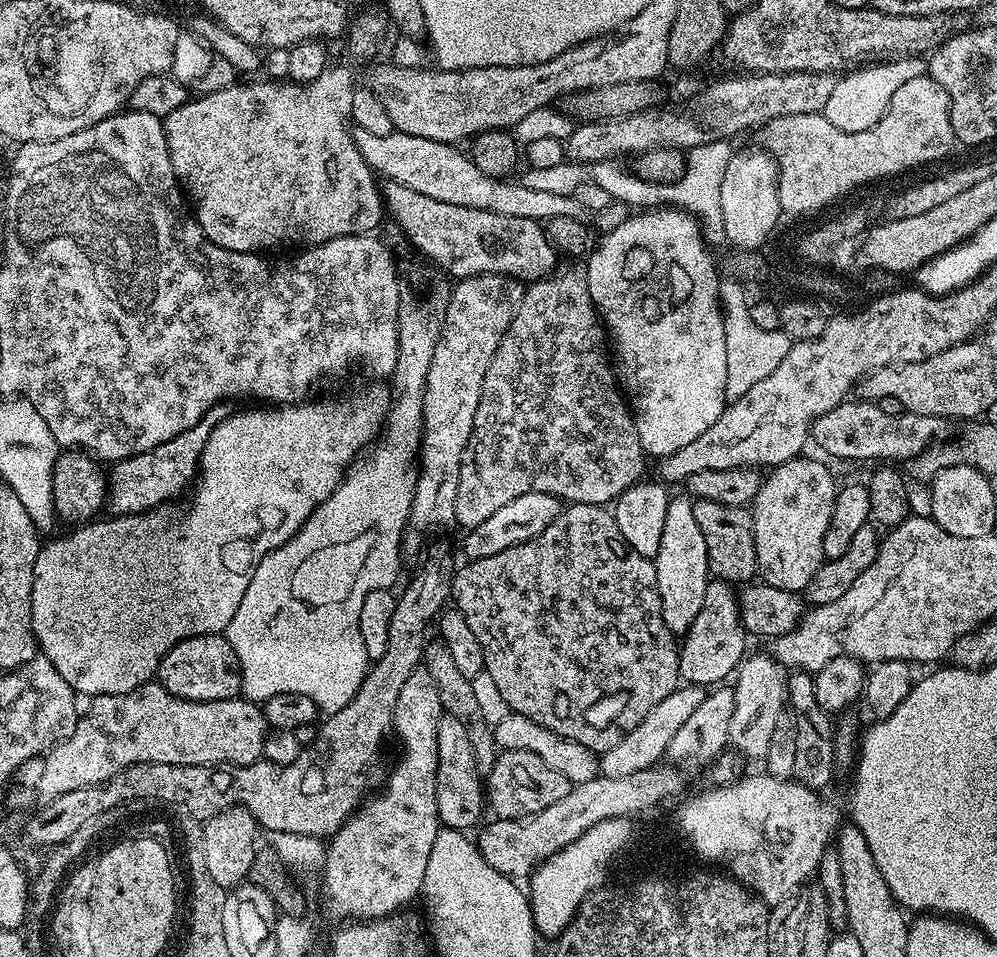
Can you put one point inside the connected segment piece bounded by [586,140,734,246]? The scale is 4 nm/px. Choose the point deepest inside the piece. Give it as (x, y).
(699, 191)

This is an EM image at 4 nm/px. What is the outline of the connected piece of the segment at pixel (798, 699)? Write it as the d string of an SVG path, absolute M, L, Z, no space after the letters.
M793 671L786 680L786 704L795 719L795 763L793 777L807 788L824 790L838 772L836 762L836 724L833 713L822 710L814 694L814 676L810 672Z

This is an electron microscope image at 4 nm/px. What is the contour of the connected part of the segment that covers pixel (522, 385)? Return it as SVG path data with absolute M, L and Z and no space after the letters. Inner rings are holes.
M583 271L559 272L549 274L544 279L529 283L525 287L522 302L516 307L514 318L494 358L490 358L490 370L486 370L486 382L482 382L482 398L478 398L478 414L474 414L474 430L462 454L462 470L458 474L456 524L459 527L462 526L461 529L467 530L480 525L481 522L486 522L490 514L496 513L500 507L506 506L506 502L519 498L521 494L550 494L557 496L561 502L608 506L615 502L631 484L637 483L645 475L646 453L644 447L640 445L636 423L632 421L632 409L618 383L617 369L615 372L611 362L608 361L606 329L590 298L588 277Z

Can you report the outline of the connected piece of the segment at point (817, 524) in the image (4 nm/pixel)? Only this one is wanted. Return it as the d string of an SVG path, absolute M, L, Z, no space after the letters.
M808 454L795 460L787 460L777 464L763 477L760 492L750 505L754 522L754 546L756 547L756 566L763 583L778 586L778 590L790 590L803 593L807 589L810 578L818 574L824 563L822 538L826 538L826 526L830 526L830 514L834 514L834 502L838 483L832 472L820 460L811 460Z

